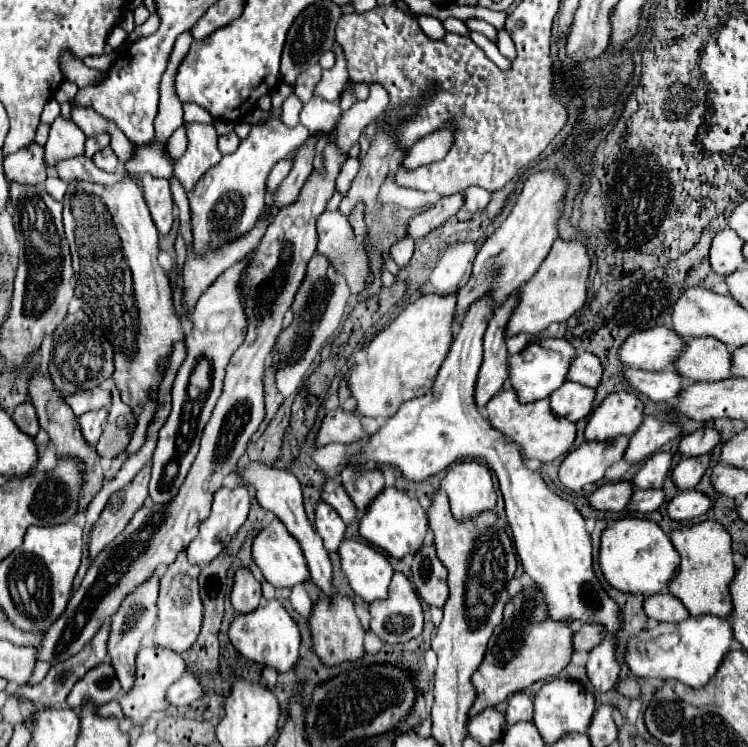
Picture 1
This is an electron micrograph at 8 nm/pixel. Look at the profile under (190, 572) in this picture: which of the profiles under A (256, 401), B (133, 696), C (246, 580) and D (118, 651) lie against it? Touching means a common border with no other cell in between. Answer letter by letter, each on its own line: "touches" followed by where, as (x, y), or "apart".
A: touches (173, 560)
B: touches (164, 648)
C: apart
D: touches (156, 604)

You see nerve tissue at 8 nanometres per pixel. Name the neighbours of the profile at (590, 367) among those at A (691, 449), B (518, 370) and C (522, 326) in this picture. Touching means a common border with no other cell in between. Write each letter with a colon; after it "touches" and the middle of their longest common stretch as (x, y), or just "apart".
A: apart
B: touches (568, 365)
C: apart

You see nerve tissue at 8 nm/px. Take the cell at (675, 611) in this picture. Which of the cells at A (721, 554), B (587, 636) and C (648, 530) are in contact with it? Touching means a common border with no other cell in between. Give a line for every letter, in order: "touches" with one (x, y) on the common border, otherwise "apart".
A: touches (680, 602)
B: apart
C: touches (656, 594)

